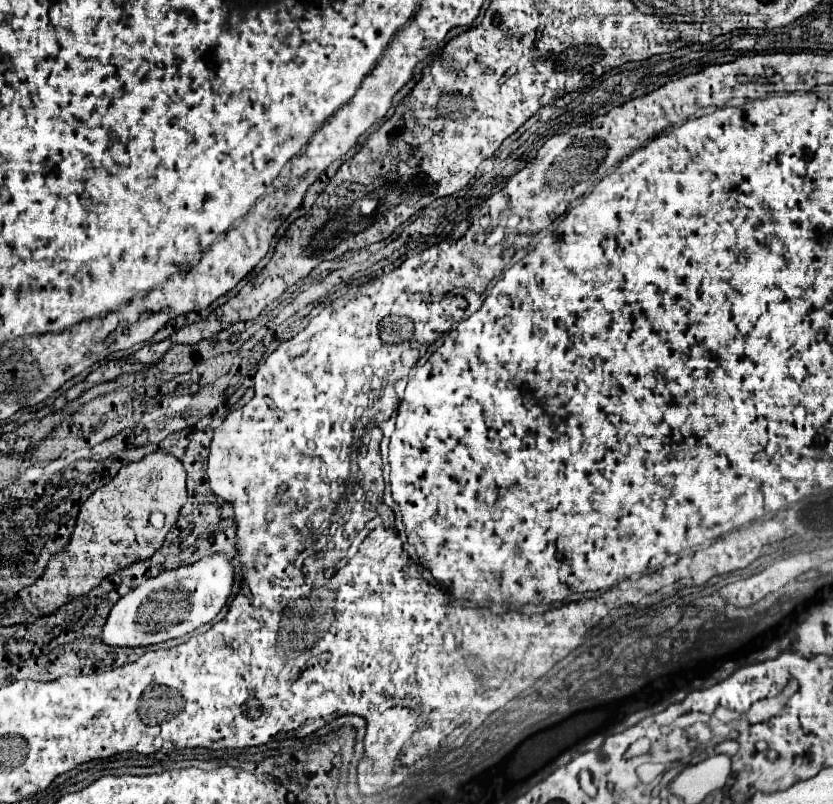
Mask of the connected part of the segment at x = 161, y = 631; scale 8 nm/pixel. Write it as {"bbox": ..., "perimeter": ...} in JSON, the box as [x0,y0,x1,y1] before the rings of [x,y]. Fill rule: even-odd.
{"bbox":[101,552,235,646],"perimeter":[[[223,552],[209,554],[195,564],[165,570],[125,594],[109,612],[101,640],[109,646],[151,646],[185,636],[211,622],[227,604],[235,582],[235,568]]]}

